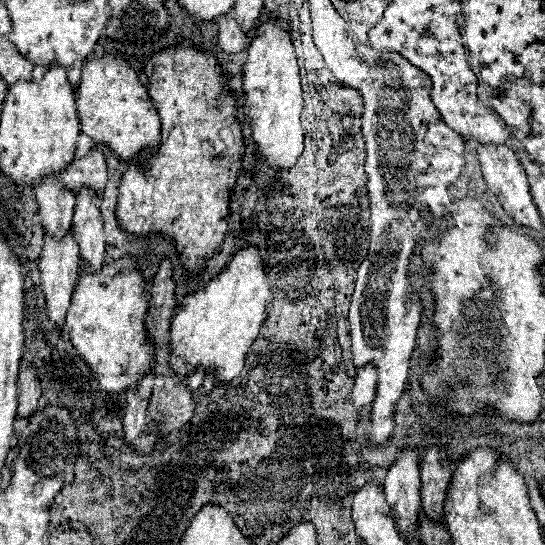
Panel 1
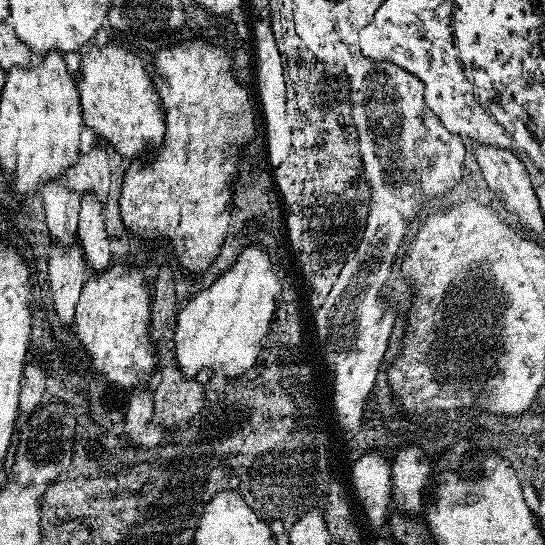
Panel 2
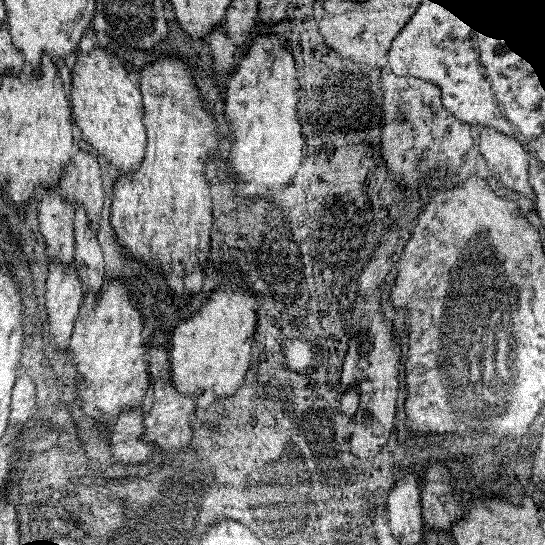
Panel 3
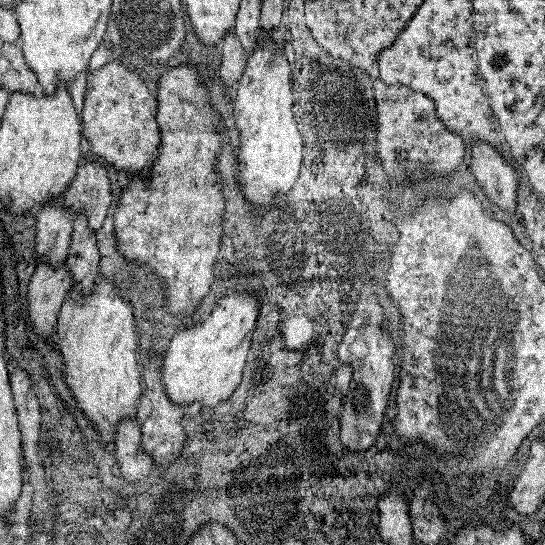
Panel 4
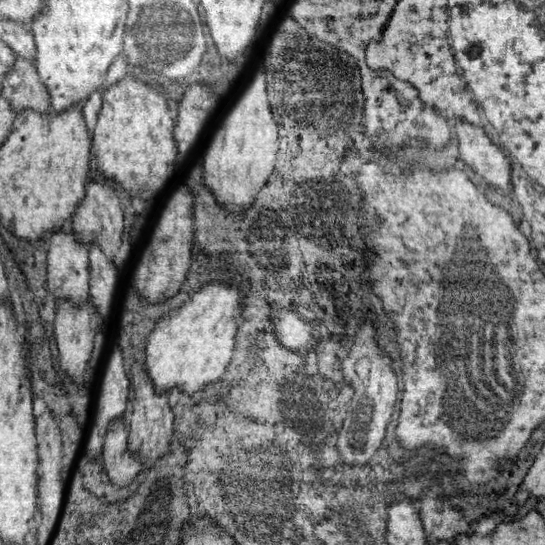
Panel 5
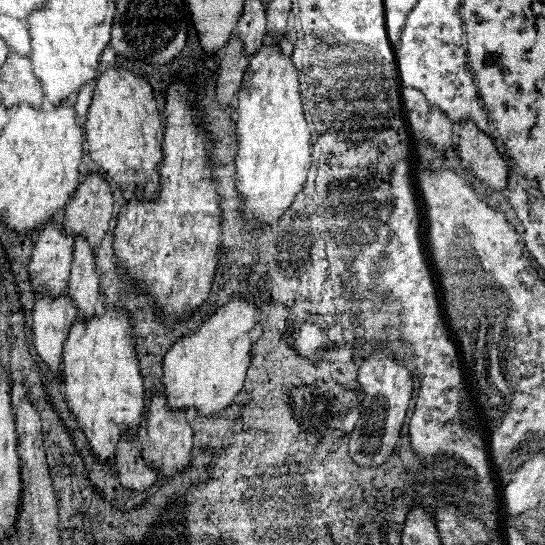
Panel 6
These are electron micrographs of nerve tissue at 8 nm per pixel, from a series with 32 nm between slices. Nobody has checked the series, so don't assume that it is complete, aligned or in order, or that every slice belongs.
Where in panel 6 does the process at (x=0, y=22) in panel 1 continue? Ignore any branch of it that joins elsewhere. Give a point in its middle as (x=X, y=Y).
(x=17, y=36)

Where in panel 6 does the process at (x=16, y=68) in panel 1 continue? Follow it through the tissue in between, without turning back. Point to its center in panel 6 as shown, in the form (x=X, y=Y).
(x=18, y=84)

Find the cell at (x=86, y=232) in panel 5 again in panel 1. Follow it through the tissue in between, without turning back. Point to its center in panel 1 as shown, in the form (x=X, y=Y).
(x=85, y=171)

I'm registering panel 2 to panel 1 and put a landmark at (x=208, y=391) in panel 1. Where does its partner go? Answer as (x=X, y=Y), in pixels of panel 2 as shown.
(x=218, y=380)

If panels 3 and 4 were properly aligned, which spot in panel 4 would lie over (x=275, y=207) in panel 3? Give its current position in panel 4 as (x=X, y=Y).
(x=283, y=200)

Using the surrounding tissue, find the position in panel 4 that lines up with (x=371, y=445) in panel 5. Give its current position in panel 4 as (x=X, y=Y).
(x=367, y=439)

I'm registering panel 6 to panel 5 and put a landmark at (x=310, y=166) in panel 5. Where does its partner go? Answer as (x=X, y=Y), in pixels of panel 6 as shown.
(x=344, y=169)

